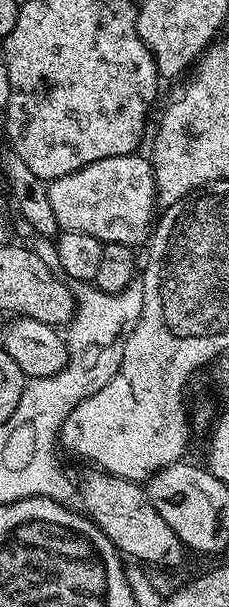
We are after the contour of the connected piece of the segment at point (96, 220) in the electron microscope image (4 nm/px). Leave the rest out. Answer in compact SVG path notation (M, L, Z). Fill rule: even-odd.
M137 153L125 154L124 156L118 157L105 157L104 160L94 161L92 165L86 165L82 169L78 169L74 173L69 173L68 176L62 176L55 178L54 181L47 185L47 190L49 192L49 200L51 201L52 210L56 215L56 220L59 229L84 232L85 235L96 236L100 239L103 244L105 243L124 243L126 245L137 245L137 240L142 239L142 241L149 235L151 228L153 227L156 218L157 209L157 190L155 188L155 176L154 167L149 162L149 159L145 156Z

